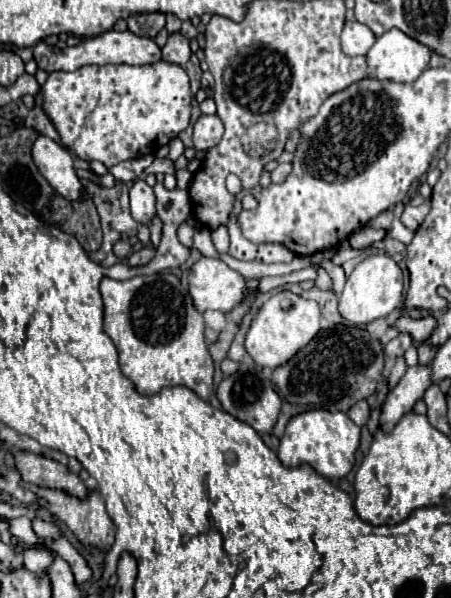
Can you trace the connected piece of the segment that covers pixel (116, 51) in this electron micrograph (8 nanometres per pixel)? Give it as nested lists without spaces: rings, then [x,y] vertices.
[[[108,30],[100,36],[82,40],[78,46],[62,48],[62,50],[56,46],[48,46],[46,42],[38,42],[34,48],[34,60],[38,62],[38,68],[46,70],[46,72],[56,72],[56,70],[72,72],[72,70],[78,70],[88,64],[134,64],[134,66],[154,64],[158,60],[162,60],[162,50],[152,38],[136,36],[130,30],[124,30],[124,32]]]

